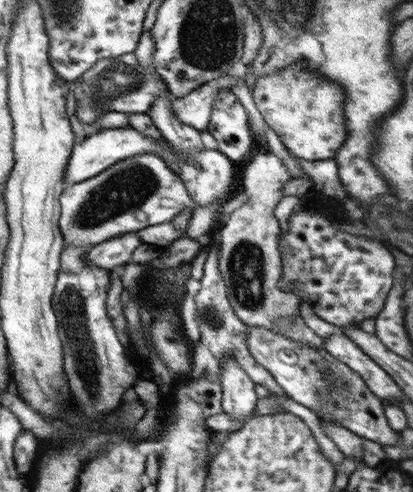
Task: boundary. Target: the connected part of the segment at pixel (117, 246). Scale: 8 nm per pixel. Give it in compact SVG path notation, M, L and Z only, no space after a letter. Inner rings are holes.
M136 231L123 233L108 241L93 245L85 259L96 267L112 271L116 265L128 264L133 251L142 243Z

